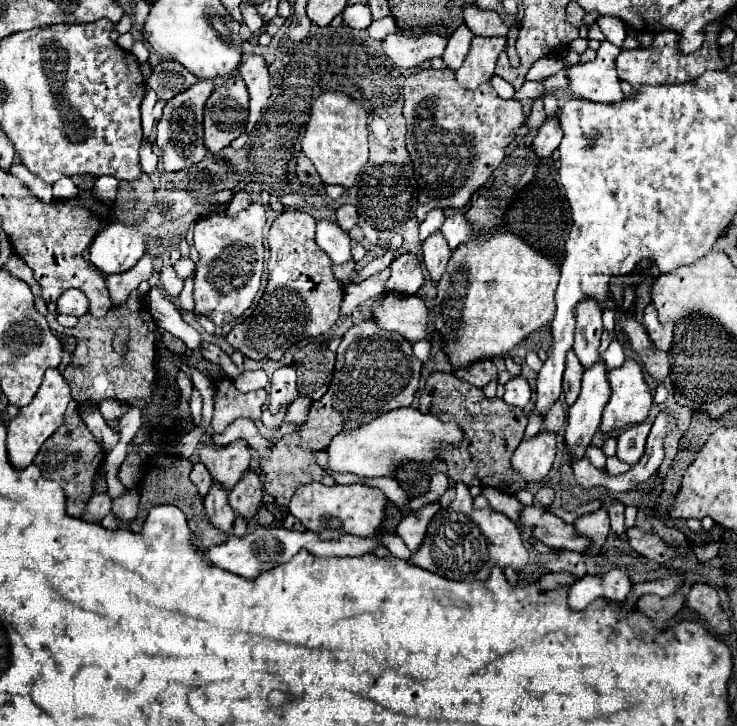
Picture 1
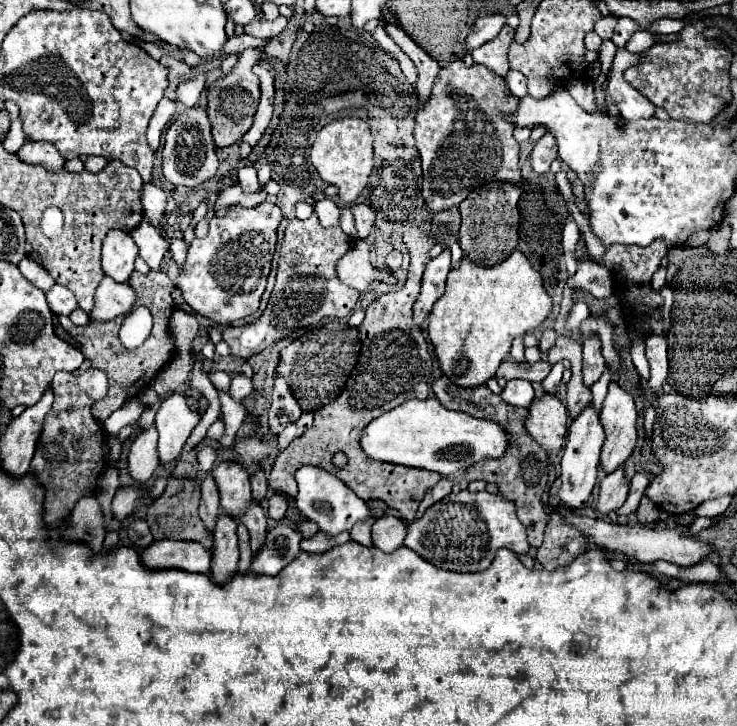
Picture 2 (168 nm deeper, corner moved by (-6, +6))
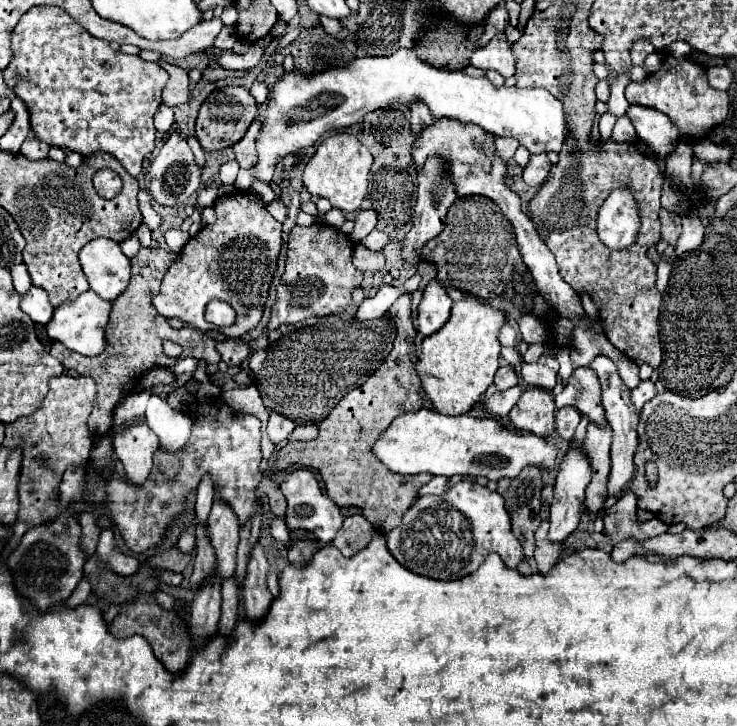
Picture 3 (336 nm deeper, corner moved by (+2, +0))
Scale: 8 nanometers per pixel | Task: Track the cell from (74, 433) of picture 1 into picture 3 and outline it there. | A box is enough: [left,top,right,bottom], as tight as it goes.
[2,376,96,542]

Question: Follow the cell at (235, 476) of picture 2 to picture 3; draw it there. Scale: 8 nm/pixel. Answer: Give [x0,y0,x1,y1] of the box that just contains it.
[206,500,238,578]

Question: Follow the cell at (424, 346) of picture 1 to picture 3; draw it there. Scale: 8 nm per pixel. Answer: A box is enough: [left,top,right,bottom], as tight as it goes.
[418,280,452,336]

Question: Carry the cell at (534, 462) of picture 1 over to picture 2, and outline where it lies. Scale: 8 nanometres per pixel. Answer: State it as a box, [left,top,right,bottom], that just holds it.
[526,396,568,456]

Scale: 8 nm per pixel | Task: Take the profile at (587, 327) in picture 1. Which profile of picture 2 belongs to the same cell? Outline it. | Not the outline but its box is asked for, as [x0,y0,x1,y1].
[582,336,606,386]

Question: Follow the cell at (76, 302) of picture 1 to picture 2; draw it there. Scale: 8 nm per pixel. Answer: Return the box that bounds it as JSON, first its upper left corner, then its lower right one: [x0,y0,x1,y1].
[46,284,78,316]

